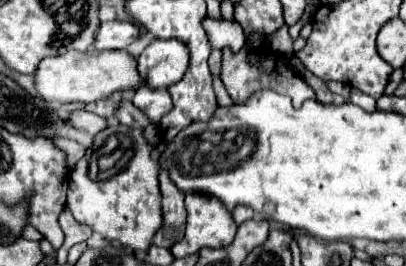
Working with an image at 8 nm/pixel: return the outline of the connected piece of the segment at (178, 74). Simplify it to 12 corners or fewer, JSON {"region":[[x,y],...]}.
{"region":[[154,38],[138,56],[138,70],[152,88],[182,80],[188,46]]}

